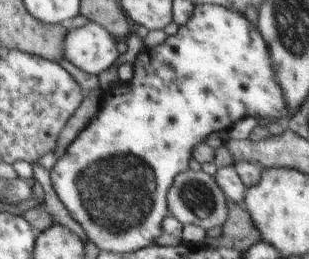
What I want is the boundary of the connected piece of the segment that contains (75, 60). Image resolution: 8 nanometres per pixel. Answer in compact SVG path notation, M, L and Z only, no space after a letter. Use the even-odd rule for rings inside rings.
M92 21L80 28L68 28L62 51L78 69L98 76L118 61L117 42L102 24Z

